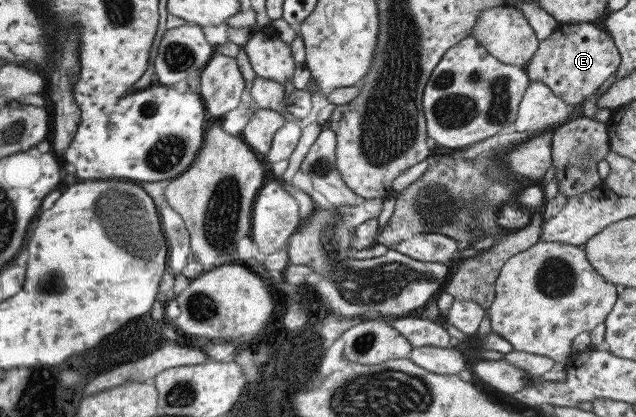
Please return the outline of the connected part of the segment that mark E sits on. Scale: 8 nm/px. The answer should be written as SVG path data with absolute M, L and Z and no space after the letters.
M558 23L538 48L524 71L529 81L542 81L568 104L582 104L599 85L610 82L620 65L620 53L612 37L590 23Z

